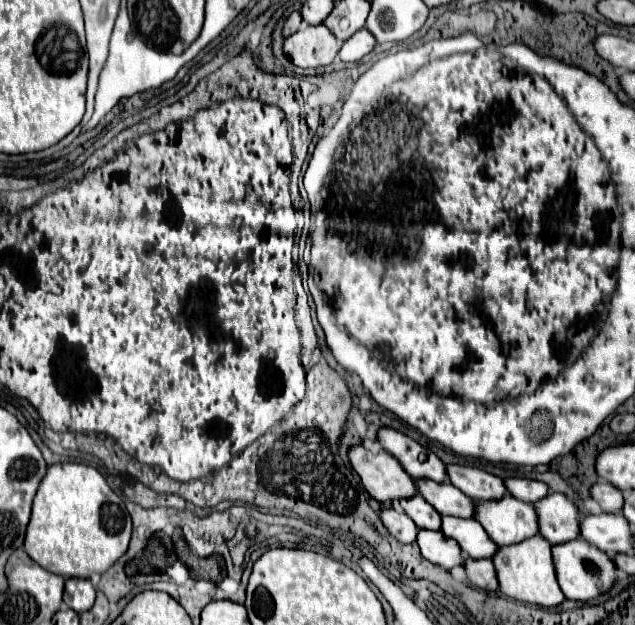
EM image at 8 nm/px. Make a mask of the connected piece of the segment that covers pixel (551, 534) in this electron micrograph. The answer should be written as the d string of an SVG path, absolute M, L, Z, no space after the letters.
M548 494L544 500L534 504L540 534L550 544L564 544L580 536L580 516L576 504L564 494Z

